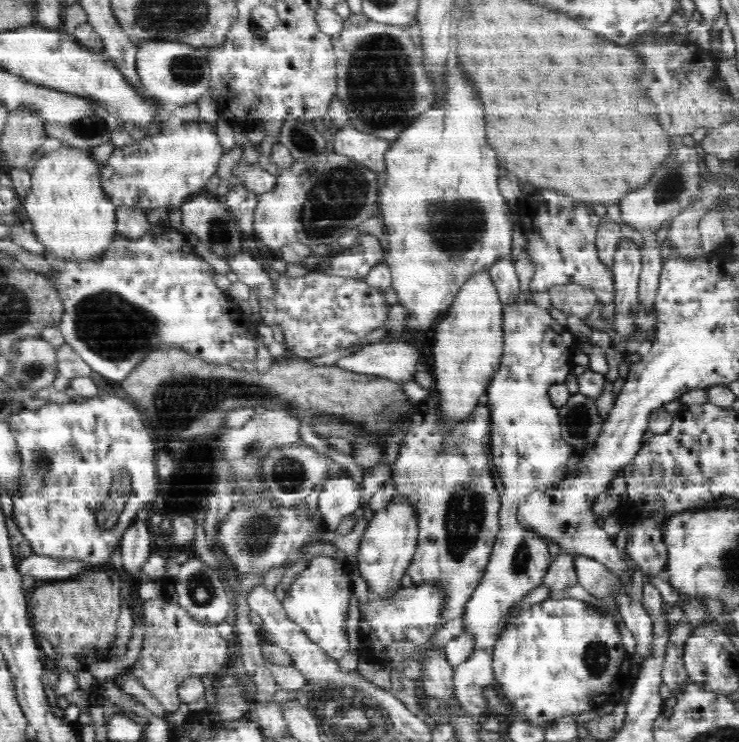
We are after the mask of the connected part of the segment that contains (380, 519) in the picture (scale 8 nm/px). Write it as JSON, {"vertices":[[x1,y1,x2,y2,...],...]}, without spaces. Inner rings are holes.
{"vertices":[[397,493,393,501,374,515,374,518,364,529,357,554,357,563,364,586,369,594,382,600,384,597,393,596,401,589,401,580,406,575,418,546,418,518,412,510,411,502,402,494]]}

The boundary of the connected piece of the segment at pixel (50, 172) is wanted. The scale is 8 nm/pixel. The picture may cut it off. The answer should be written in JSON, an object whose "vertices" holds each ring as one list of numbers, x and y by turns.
{"vertices":[[61,142,60,148,44,153,33,164,36,168,30,169,30,194,22,203,31,220,37,240,44,244,54,256,64,261,86,262,102,256,117,235,115,226,117,206,108,199,106,193,102,192,102,183,99,180,101,163,92,159,89,149,79,149]]}

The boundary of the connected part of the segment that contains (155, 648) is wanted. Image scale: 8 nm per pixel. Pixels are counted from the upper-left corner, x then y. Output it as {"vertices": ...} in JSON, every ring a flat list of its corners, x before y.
{"vertices":[[167,597,141,601,141,613,144,620,143,643,141,653,131,668,132,674,167,713,177,712,186,680,226,670,228,642,216,631,217,625,195,621,186,608]]}

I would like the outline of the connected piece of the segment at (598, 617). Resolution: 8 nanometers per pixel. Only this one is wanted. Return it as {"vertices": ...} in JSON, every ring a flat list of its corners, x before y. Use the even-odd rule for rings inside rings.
{"vertices":[[549,597,544,602,524,608,506,625,496,641,492,666,501,696,508,701,513,714,520,714,530,726,549,726,585,711,609,709,614,703,612,697,620,694,622,688,632,685,636,678,632,675,630,661,631,656,622,645,618,625,606,612,596,608,594,602,586,602,586,598,554,600]]}

